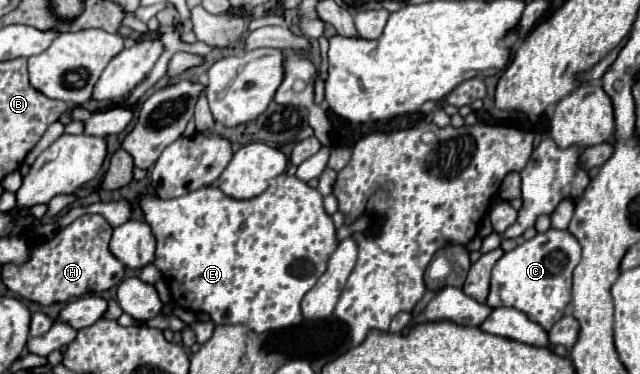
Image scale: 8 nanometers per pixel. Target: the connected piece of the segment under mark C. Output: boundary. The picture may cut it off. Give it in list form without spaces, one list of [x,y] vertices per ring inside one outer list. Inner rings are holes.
[[[550,228],[546,234],[536,234],[532,240],[516,246],[498,260],[490,280],[490,296],[486,304],[492,308],[510,306],[524,312],[530,320],[550,330],[562,316],[570,302],[572,272],[580,262],[580,244],[568,230]]]

